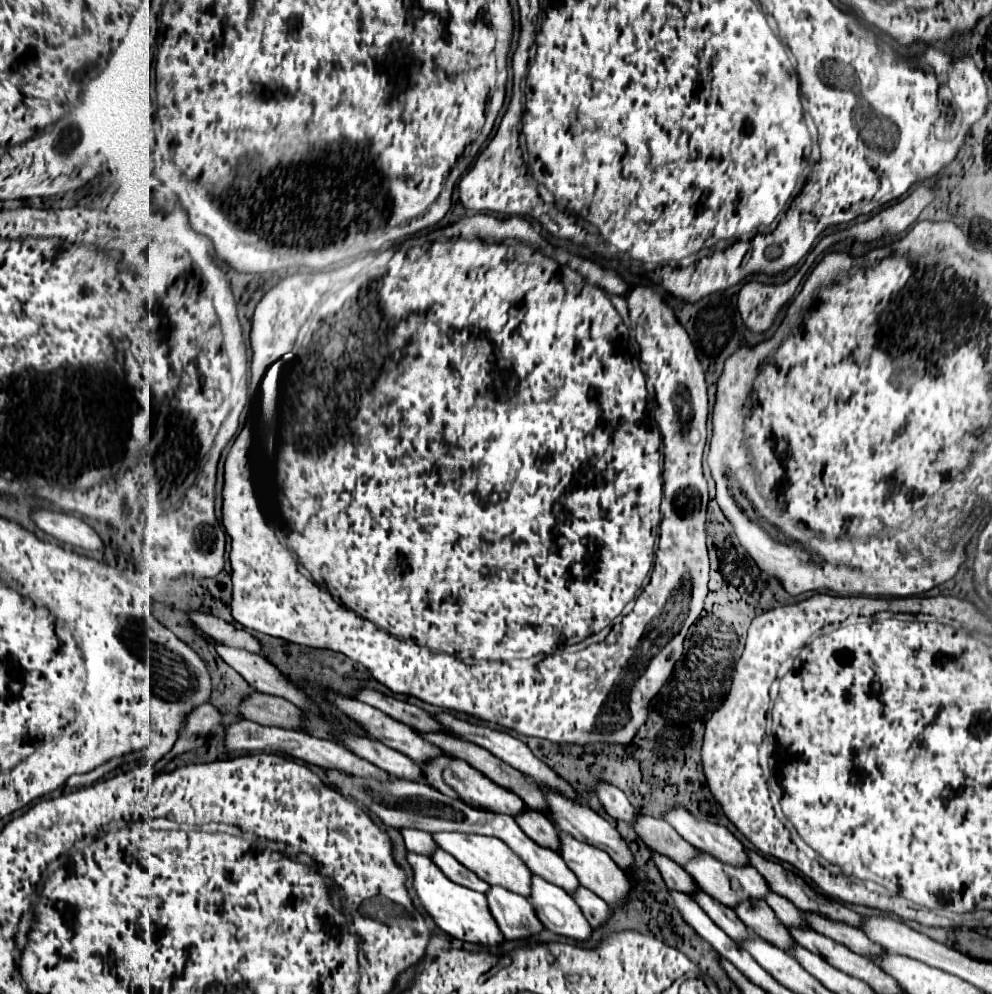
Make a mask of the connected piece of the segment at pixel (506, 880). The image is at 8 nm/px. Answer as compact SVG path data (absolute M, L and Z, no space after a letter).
M434 833L434 839L440 845L440 849L454 855L464 867L474 871L488 885L500 885L512 893L522 895L522 897L530 895L532 871L528 871L528 865L520 857L516 857L514 851L498 837L466 835L466 833Z

